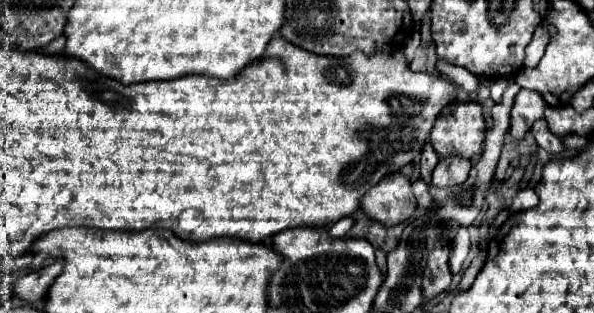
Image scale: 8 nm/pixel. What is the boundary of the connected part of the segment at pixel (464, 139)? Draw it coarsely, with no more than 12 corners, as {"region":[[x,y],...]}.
{"region":[[449,103],[429,135],[439,157],[479,157],[479,103]]}

